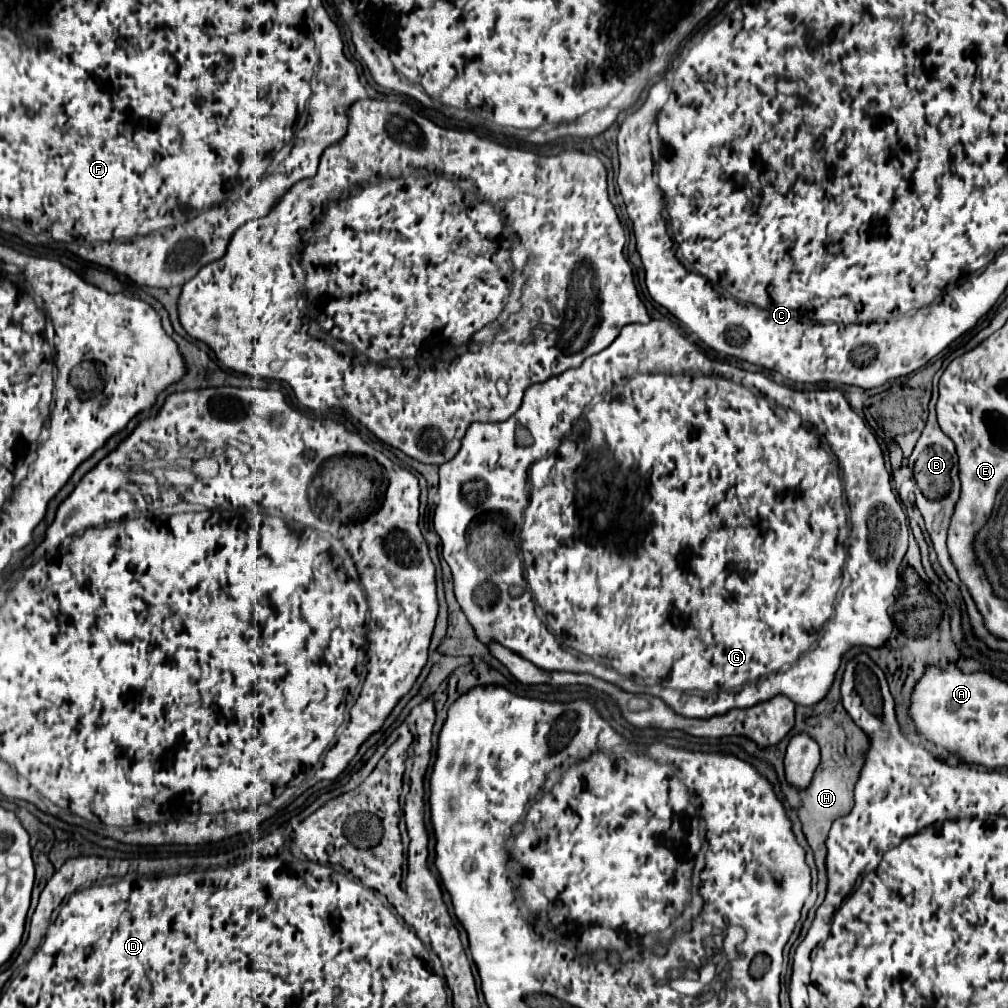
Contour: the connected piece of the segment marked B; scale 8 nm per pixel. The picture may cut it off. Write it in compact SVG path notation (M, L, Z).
M934 411L930 413L926 427L914 447L914 453L910 455L910 463L912 463L912 473L916 479L916 487L918 487L918 495L916 495L916 505L926 521L926 529L932 537L934 549L938 553L938 561L944 567L946 575L960 587L960 577L958 571L950 559L950 553L946 549L946 537L948 537L948 525L950 519L954 515L954 507L958 503L960 497L960 479L958 479L958 455L954 449L952 439L938 427L936 423L936 415Z

